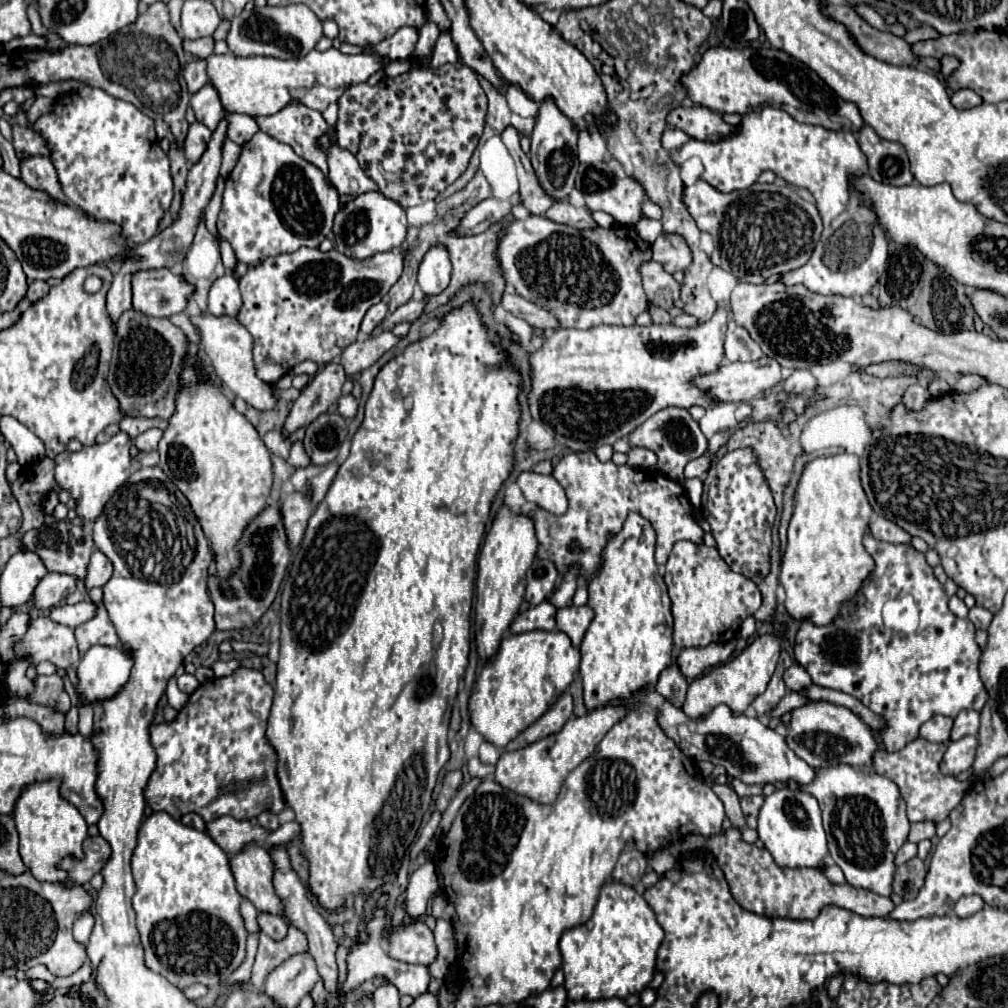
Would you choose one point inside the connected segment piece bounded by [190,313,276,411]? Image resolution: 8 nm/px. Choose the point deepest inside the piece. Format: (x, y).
(227, 345)

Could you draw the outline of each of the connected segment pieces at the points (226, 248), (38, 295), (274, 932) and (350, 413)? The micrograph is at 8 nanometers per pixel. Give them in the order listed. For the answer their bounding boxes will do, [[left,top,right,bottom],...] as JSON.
[[218,235,236,273],[26,281,50,303],[258,913,288,939],[338,395,358,419]]

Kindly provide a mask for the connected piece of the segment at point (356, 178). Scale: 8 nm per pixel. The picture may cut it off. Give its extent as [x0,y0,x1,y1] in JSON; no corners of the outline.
[322,139,378,195]

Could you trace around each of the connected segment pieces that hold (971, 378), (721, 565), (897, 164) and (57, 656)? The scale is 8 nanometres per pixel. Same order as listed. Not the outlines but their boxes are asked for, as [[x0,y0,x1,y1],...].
[[952,375,984,393],[664,541,760,649],[858,125,914,185],[16,615,80,669]]

